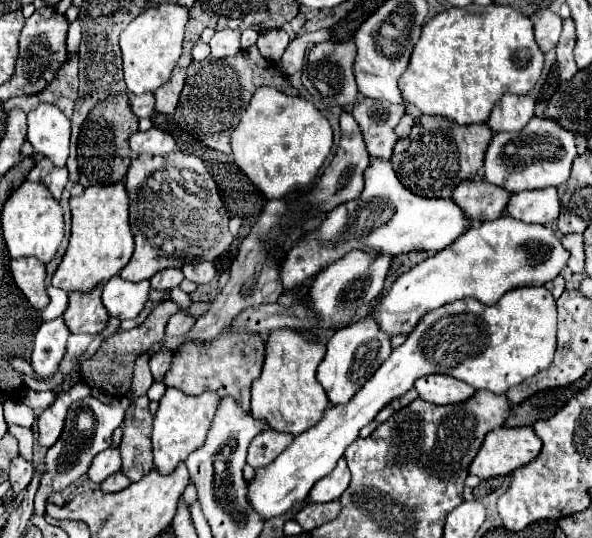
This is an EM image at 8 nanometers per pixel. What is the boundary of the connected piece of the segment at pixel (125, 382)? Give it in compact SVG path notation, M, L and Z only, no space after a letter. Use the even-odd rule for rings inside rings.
M165 300L165 302L159 302L151 314L145 318L143 324L135 326L133 330L127 330L127 332L121 332L121 334L115 334L111 336L109 340L105 340L101 344L101 348L87 360L81 362L81 378L87 386L91 388L99 388L103 392L107 392L109 396L113 398L121 398L129 392L131 388L131 378L133 378L133 362L139 354L147 352L155 342L159 342L163 336L165 336L165 326L167 326L167 320L171 318L171 314L175 314L179 310L179 306L173 302L173 300Z

